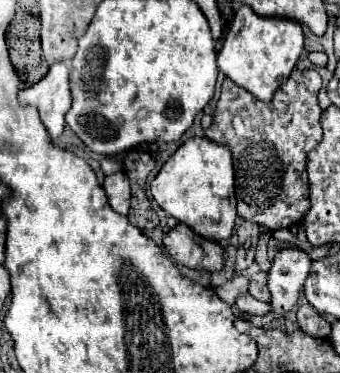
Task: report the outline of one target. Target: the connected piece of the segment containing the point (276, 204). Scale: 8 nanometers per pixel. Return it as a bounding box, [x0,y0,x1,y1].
[204,70,322,230]

